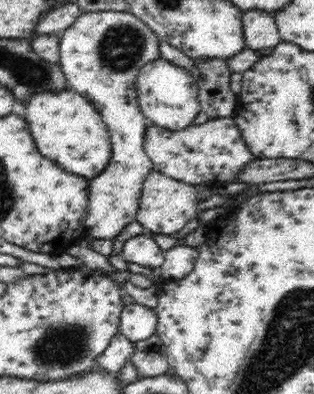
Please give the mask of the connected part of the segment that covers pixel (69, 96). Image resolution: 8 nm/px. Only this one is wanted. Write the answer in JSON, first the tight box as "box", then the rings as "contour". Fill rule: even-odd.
{"box":[19,92,112,178],"contour":[[[41,92],[29,94],[25,102],[19,111],[31,130],[31,137],[35,138],[37,150],[43,156],[55,160],[67,172],[85,178],[93,178],[105,170],[112,156],[110,133],[102,116],[95,112],[95,108],[83,96],[75,92],[59,92],[49,98],[49,92]]]}

